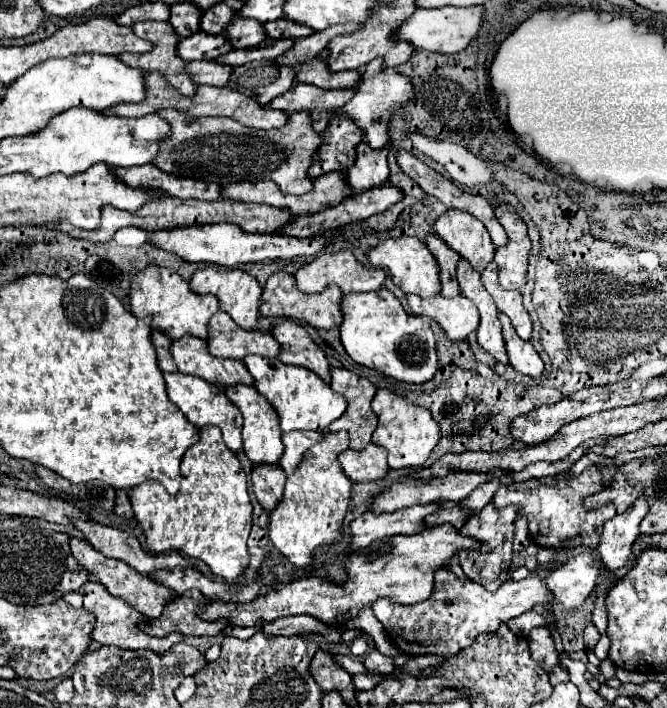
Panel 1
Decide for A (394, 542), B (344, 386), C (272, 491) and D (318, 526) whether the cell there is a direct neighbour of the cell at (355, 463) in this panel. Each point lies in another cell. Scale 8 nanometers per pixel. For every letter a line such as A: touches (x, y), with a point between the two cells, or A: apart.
A: apart
B: touches (359, 450)
C: apart
D: touches (341, 467)

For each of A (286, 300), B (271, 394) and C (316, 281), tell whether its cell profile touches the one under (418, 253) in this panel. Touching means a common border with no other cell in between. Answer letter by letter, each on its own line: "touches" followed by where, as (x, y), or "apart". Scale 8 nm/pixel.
A: apart
B: apart
C: touches (378, 267)

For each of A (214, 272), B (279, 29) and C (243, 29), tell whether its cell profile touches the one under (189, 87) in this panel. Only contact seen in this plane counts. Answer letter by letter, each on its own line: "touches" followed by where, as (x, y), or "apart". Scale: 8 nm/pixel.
A: apart
B: apart
C: apart

